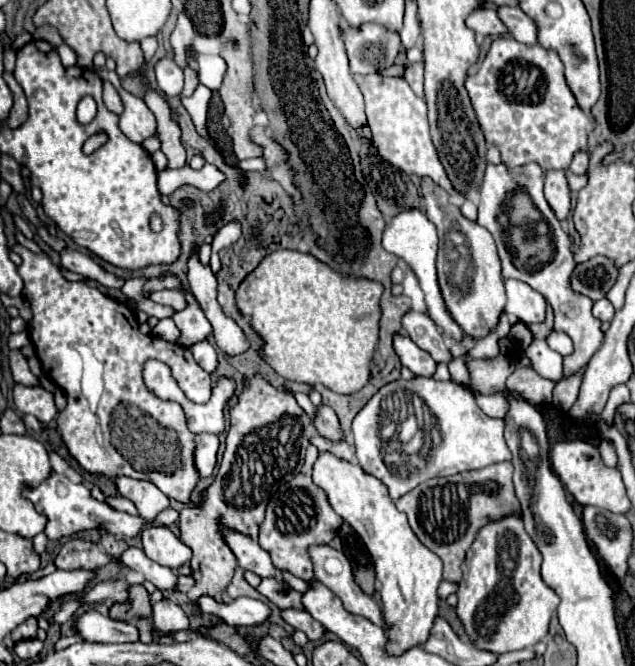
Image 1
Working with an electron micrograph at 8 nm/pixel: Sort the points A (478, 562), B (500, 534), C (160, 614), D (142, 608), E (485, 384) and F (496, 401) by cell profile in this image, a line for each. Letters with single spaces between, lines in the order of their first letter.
A B
C
D
E
F

